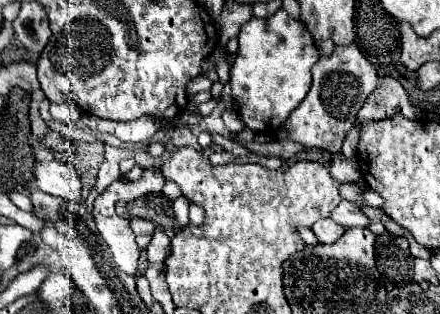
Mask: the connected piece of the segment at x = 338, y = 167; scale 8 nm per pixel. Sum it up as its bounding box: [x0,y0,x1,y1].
[279,45,377,183]

